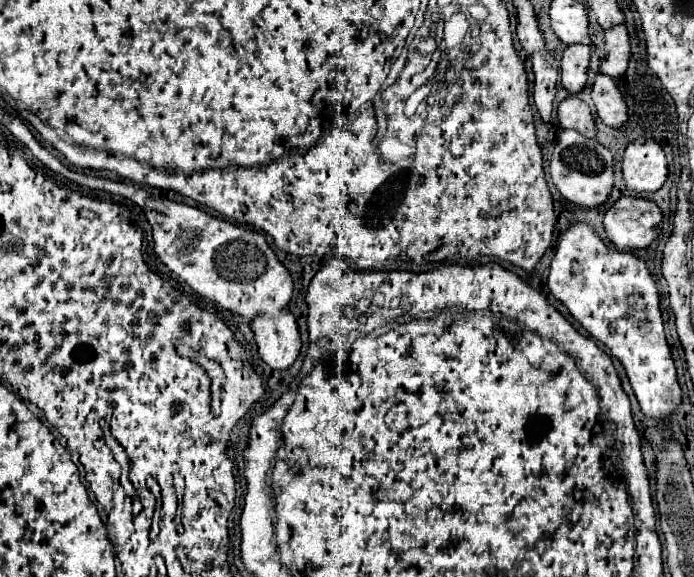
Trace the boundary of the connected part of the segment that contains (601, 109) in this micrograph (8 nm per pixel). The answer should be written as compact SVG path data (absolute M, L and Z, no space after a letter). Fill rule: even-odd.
M603 73L595 75L591 99L593 99L595 109L597 109L597 113L605 125L621 127L627 121L625 101L621 97L617 83L609 75L603 75Z

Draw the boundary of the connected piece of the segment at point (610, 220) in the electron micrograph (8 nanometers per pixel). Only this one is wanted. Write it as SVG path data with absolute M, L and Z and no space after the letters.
M621 197L607 209L603 227L607 239L619 249L641 249L657 237L661 211L641 197Z

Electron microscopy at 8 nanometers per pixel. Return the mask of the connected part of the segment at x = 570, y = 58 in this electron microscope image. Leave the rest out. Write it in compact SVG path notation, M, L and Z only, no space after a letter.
M571 43L571 45L565 47L563 57L561 57L561 85L569 93L583 91L583 87L587 83L589 57L591 57L589 45Z

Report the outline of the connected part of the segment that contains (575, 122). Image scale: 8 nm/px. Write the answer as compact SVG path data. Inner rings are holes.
M569 95L567 99L563 99L559 103L557 109L557 121L561 129L575 129L581 135L585 135L587 139L595 137L595 121L591 115L591 109L585 101L581 101L575 95Z

